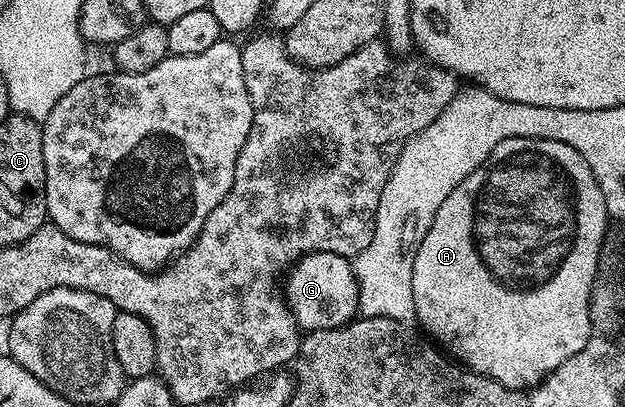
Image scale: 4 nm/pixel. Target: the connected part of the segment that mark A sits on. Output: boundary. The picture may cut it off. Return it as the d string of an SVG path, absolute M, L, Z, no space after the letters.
M508 137L508 141L500 141L500 145L496 145L496 149L488 153L485 161L472 173L468 173L468 177L464 177L464 181L460 181L460 185L456 185L452 193L448 193L448 201L444 201L444 205L436 209L436 217L424 241L420 241L412 265L412 301L417 322L422 322L421 330L443 352L449 353L459 364L478 375L487 375L490 379L500 381L500 385L517 391L537 387L548 373L564 365L568 357L580 353L580 349L584 349L584 345L588 345L592 337L590 294L598 268L598 254L602 252L602 240L605 239L607 230L604 193L600 193L600 185L596 185L596 177L592 177L588 161L584 161L584 157L580 157L580 153L572 149L572 145L536 137Z

